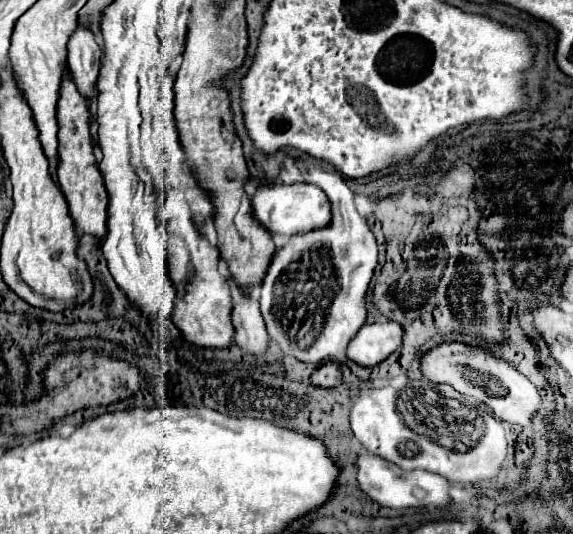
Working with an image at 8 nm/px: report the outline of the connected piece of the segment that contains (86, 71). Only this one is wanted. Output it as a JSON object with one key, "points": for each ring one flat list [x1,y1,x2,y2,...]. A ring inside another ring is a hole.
{"points":[[78,18,78,30,74,30,68,42,68,66,74,76,74,82,78,84,78,90,90,100,96,100,100,56,102,56,100,44,96,42,94,34,90,34,86,26,82,26,82,20]]}

